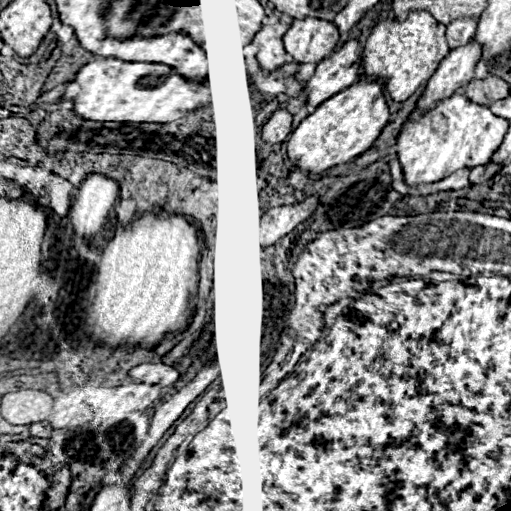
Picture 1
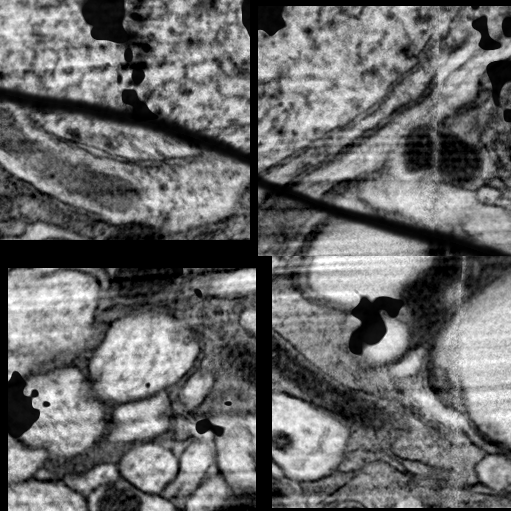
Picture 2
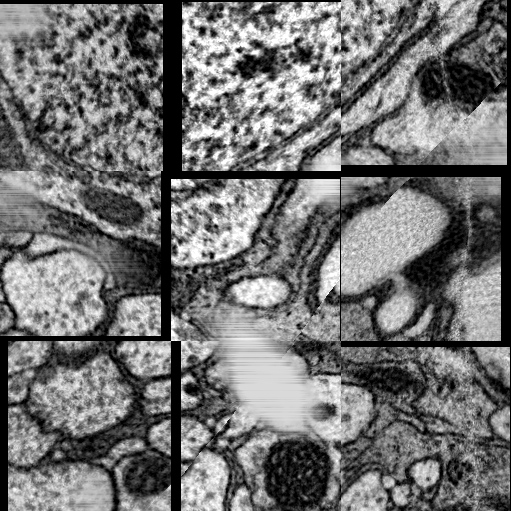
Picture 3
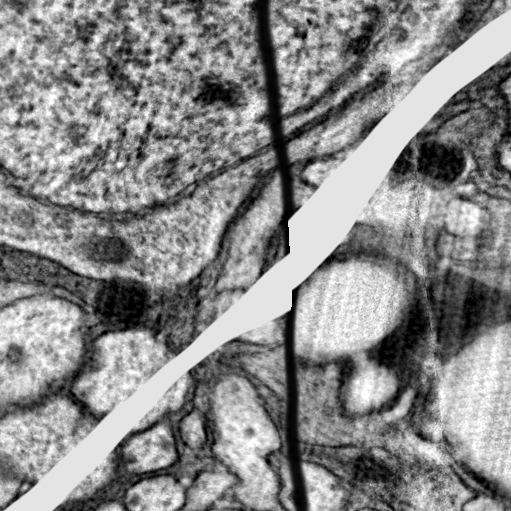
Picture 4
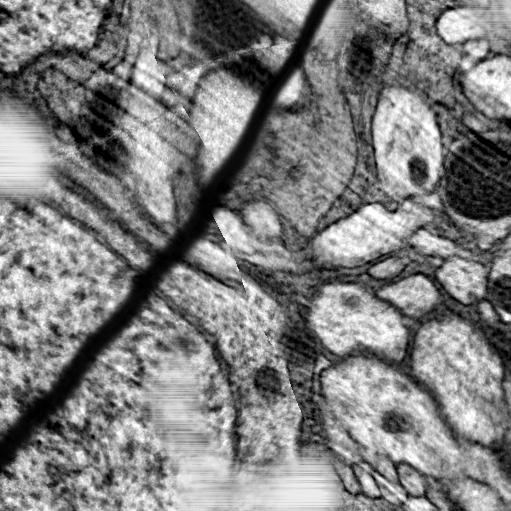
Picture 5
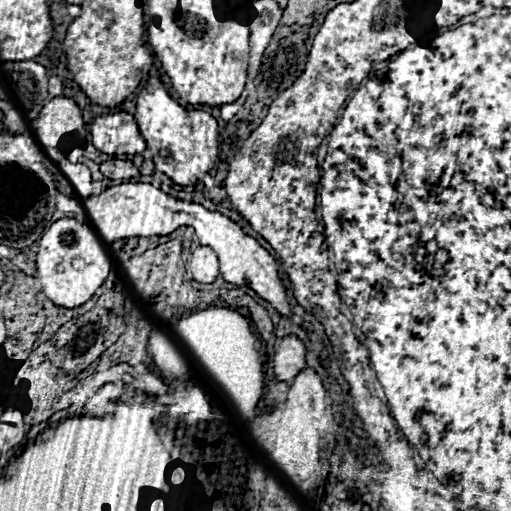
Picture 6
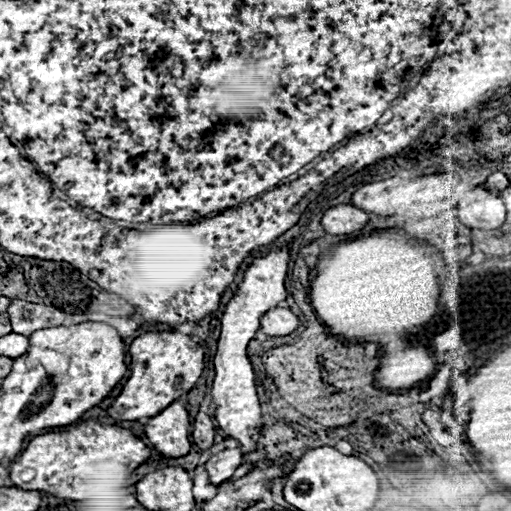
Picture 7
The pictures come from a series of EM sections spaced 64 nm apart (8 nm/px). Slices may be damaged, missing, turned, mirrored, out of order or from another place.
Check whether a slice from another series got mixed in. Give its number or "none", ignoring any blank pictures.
none

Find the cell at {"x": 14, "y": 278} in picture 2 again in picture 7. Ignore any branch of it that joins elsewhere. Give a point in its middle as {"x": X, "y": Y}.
{"x": 31, "y": 401}

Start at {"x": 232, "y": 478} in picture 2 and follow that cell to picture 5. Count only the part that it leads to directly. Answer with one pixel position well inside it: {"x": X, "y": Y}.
{"x": 373, "y": 232}

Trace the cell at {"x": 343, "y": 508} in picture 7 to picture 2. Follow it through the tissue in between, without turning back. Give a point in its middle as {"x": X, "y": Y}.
{"x": 308, "y": 446}

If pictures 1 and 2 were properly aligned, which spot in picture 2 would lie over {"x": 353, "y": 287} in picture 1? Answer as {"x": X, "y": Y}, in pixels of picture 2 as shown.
{"x": 180, "y": 169}

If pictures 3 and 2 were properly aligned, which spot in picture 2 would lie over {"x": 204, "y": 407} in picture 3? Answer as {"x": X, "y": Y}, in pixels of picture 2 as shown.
{"x": 174, "y": 432}

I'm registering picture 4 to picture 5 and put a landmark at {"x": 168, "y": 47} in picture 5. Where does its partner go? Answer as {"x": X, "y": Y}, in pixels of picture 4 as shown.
{"x": 447, "y": 244}

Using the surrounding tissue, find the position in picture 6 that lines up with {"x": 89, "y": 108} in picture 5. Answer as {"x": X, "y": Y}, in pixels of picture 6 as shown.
{"x": 331, "y": 502}

